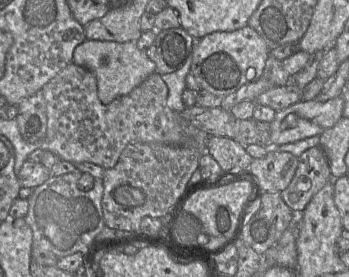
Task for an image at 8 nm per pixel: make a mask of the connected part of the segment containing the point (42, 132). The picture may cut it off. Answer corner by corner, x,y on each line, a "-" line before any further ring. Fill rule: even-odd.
43,91
22,100
16,121
22,138
30,144
43,141
47,133
47,110

